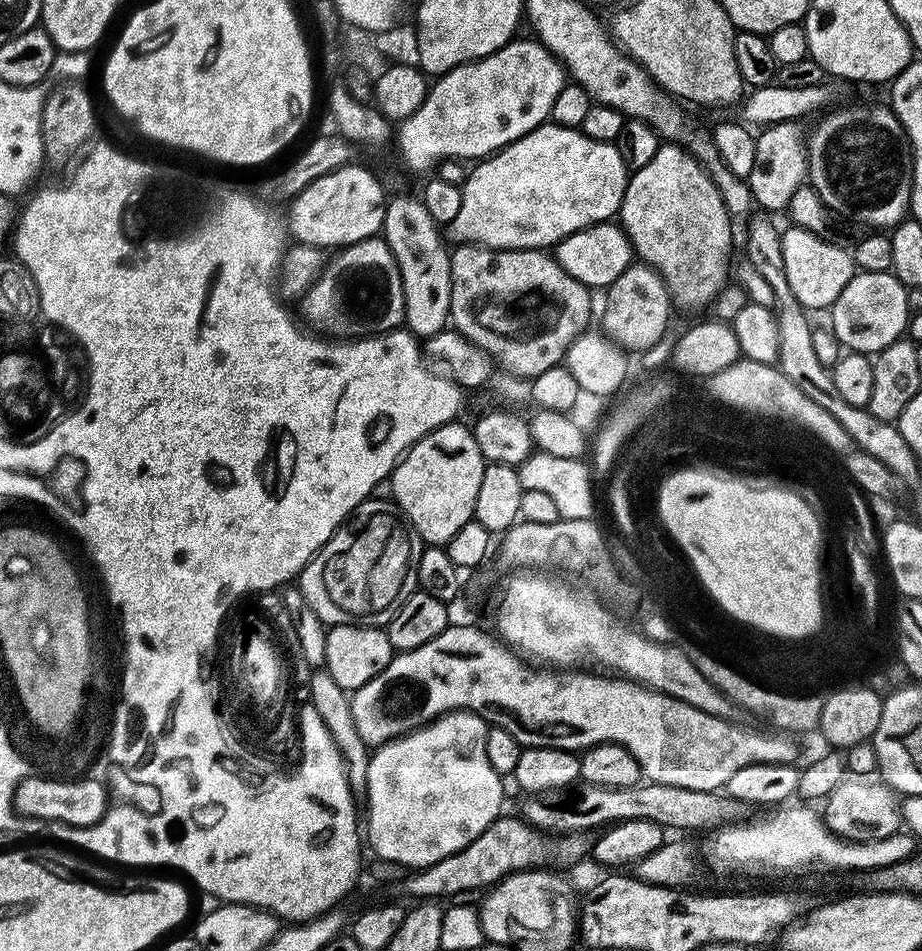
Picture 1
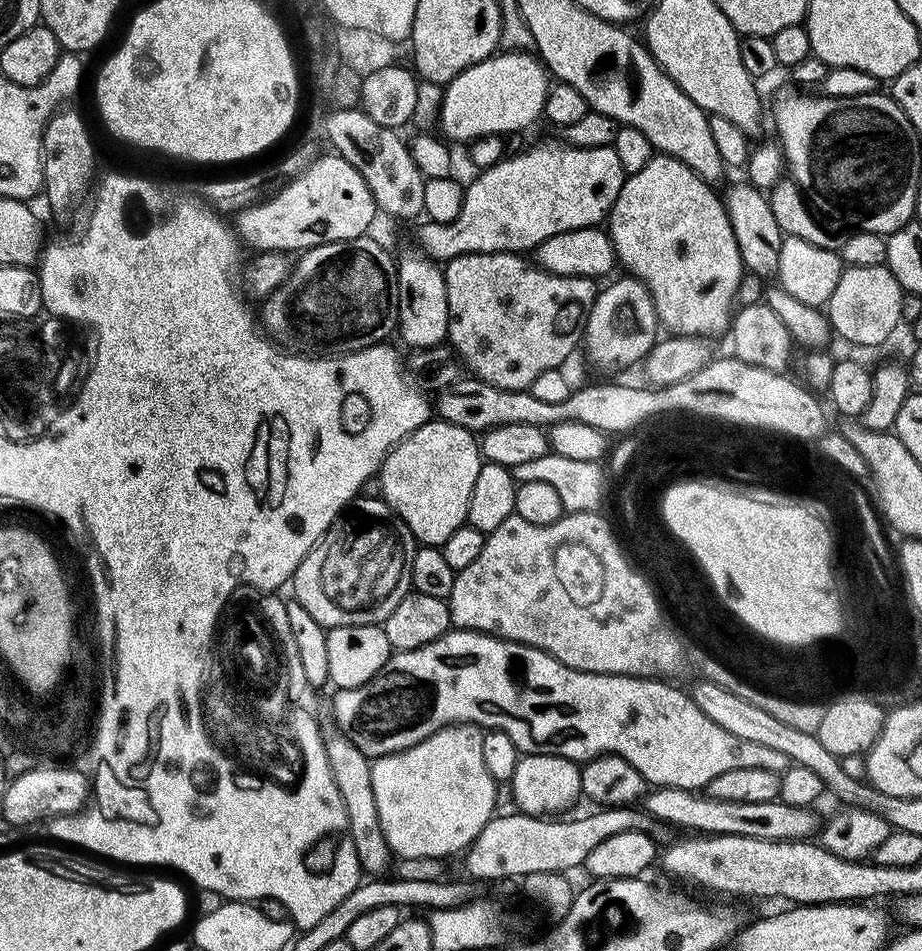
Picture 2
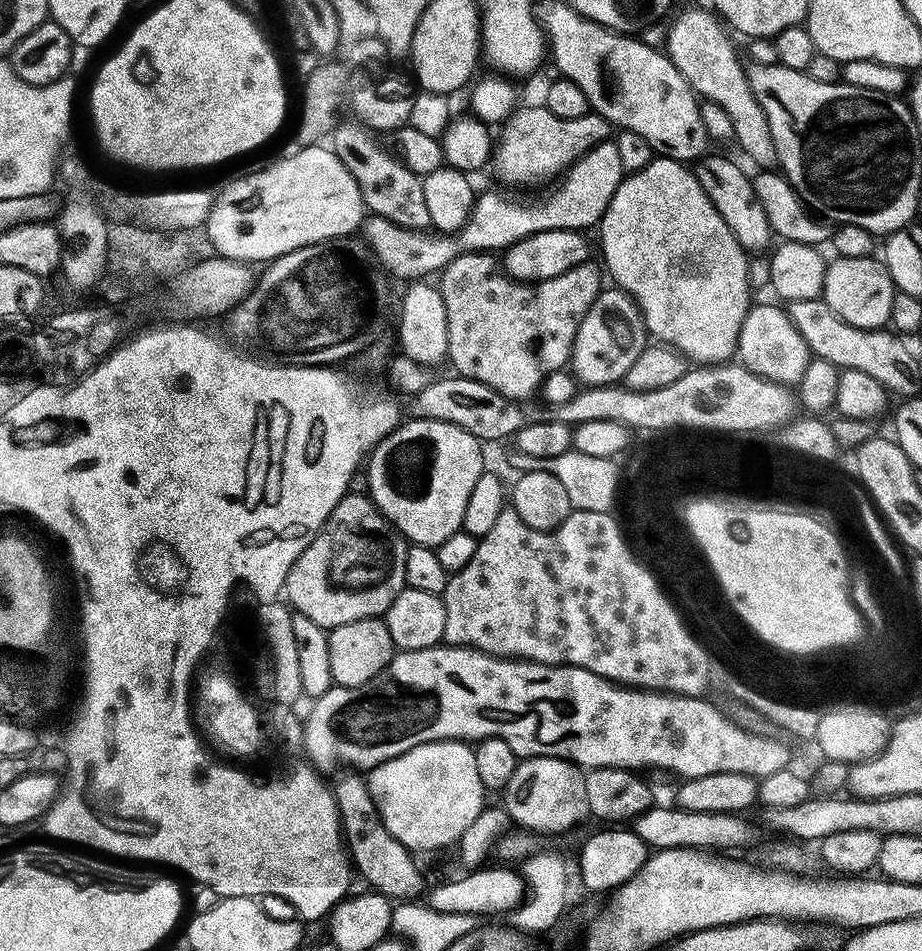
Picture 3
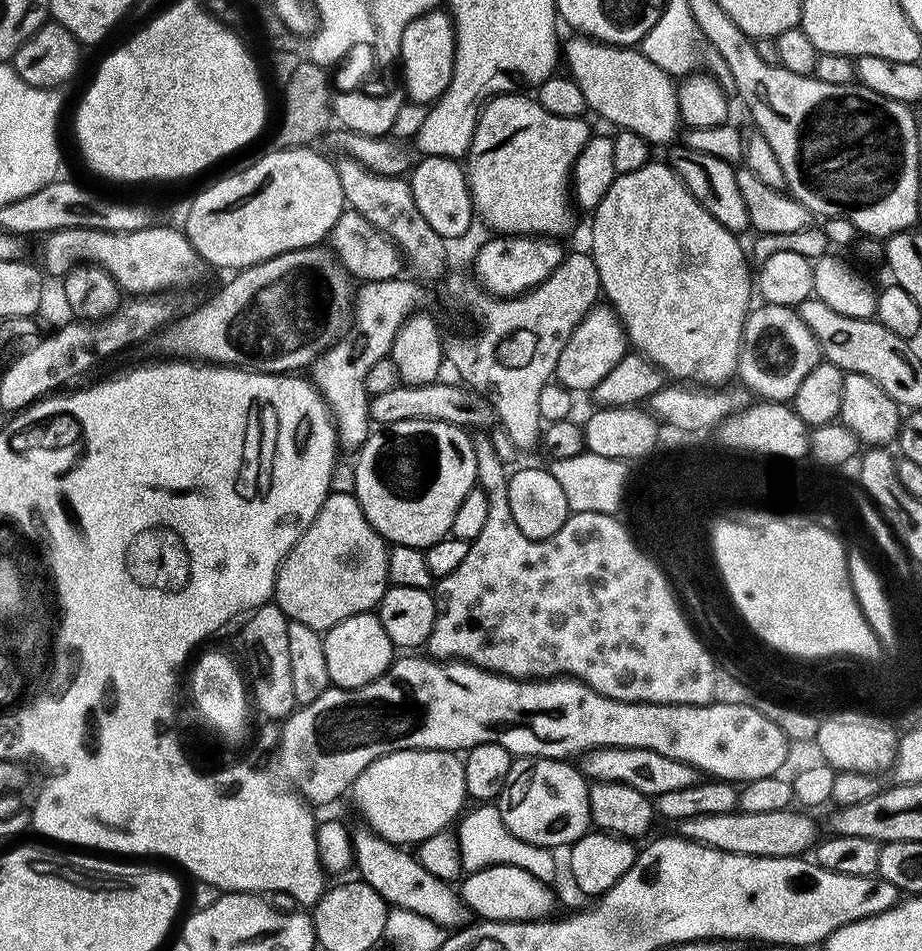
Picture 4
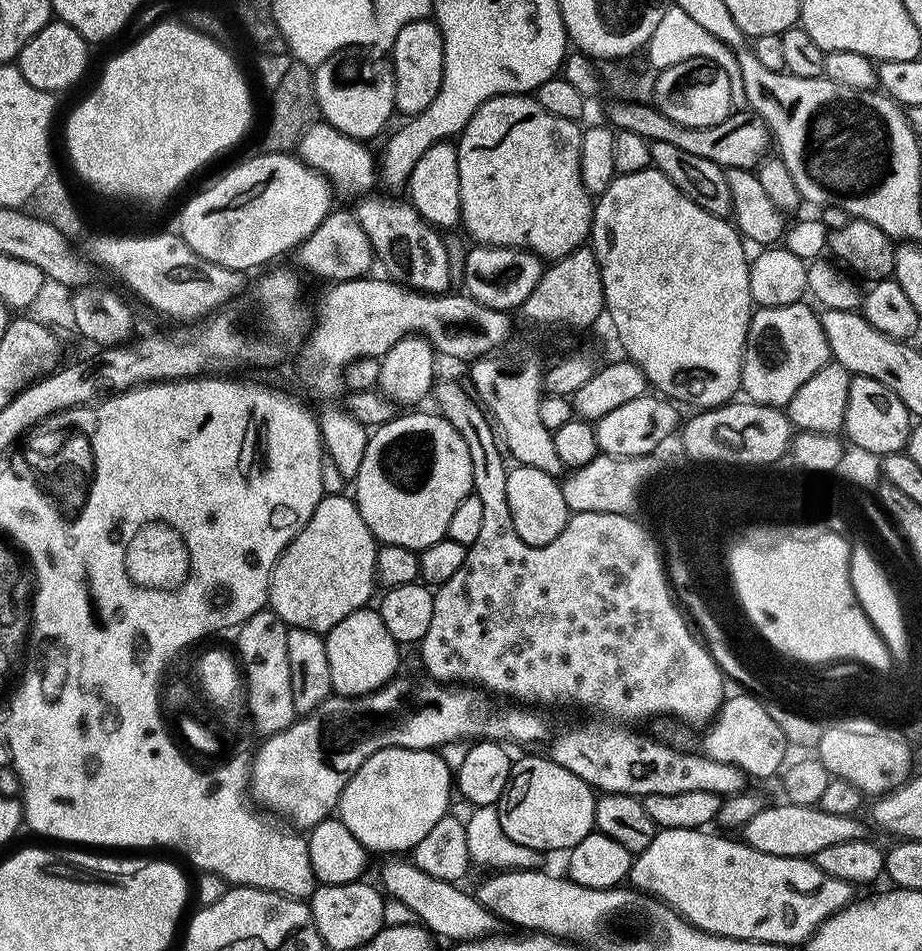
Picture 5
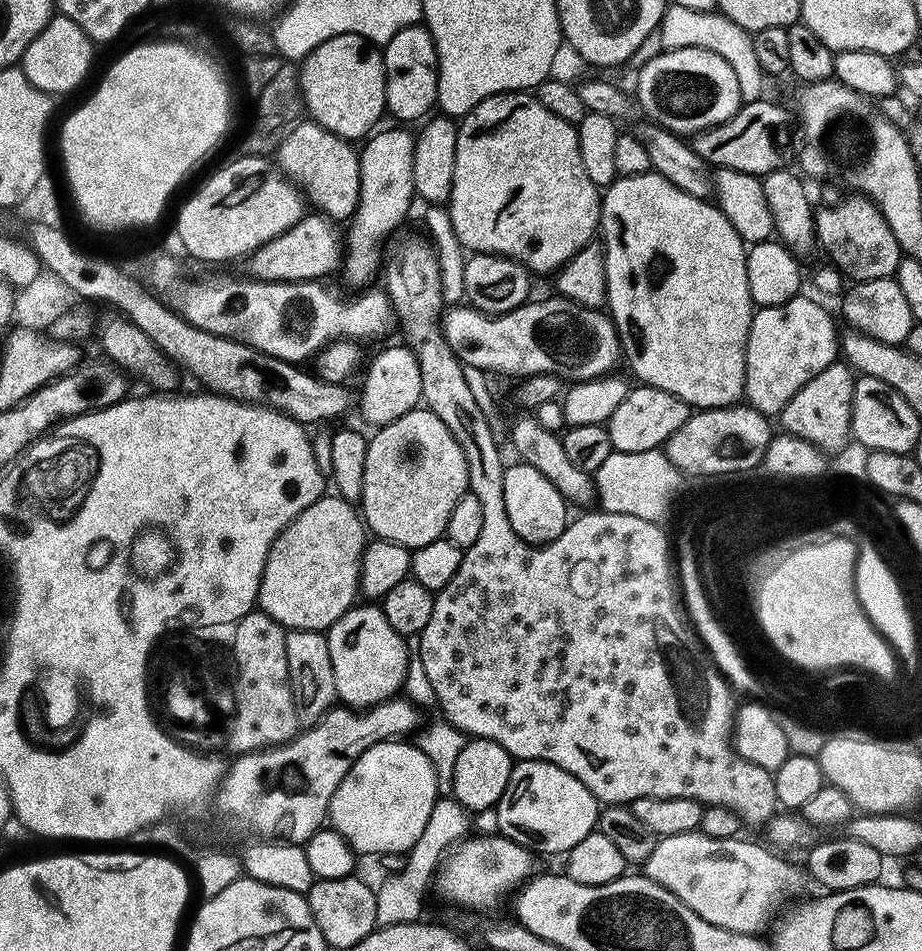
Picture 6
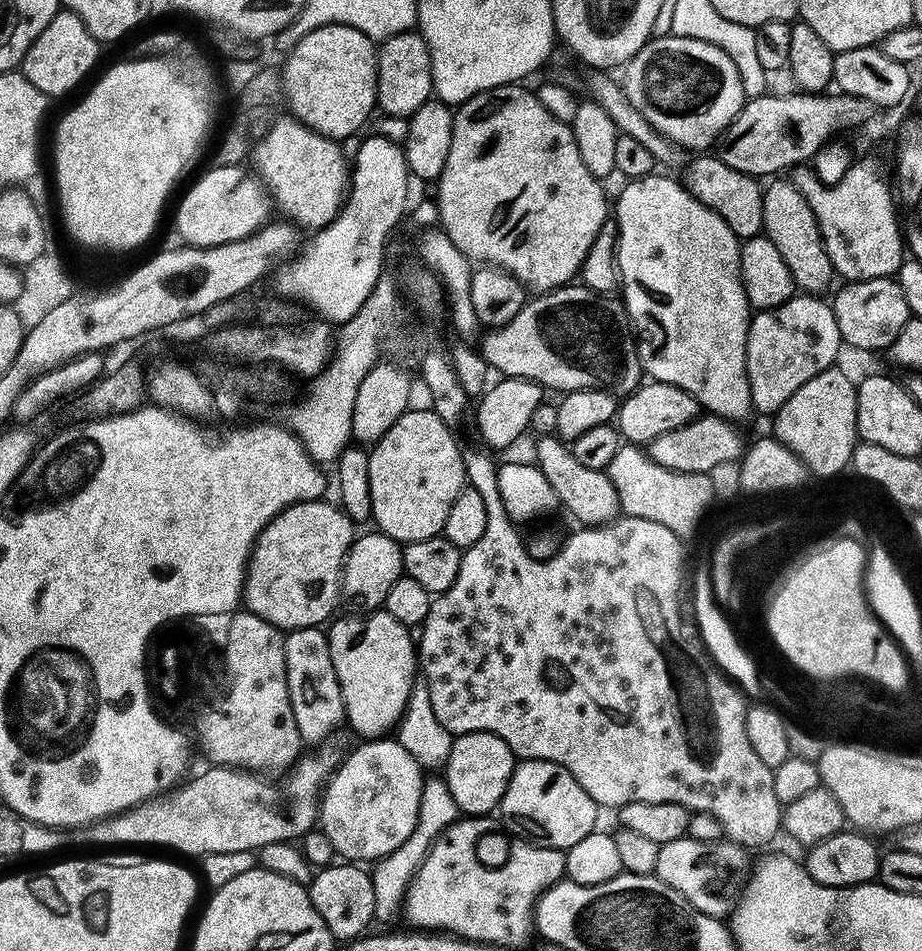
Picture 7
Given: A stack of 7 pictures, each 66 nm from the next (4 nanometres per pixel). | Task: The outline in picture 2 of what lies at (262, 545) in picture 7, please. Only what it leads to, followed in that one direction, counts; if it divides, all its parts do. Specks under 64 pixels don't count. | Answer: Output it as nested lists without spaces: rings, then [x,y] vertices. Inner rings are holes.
[[[361,494],[336,517],[326,534],[302,558],[290,581],[291,595],[327,630],[338,626],[383,625],[412,588],[410,569],[417,545],[394,509],[379,495]]]

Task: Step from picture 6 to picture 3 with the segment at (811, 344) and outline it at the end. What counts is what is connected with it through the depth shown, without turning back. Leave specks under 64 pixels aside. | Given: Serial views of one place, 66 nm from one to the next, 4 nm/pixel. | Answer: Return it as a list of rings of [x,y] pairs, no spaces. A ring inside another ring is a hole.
[[[755,303],[749,307],[742,330],[739,331],[736,354],[741,364],[752,373],[785,386],[793,385],[800,380],[810,359],[805,340],[793,326],[787,311],[772,304]]]

